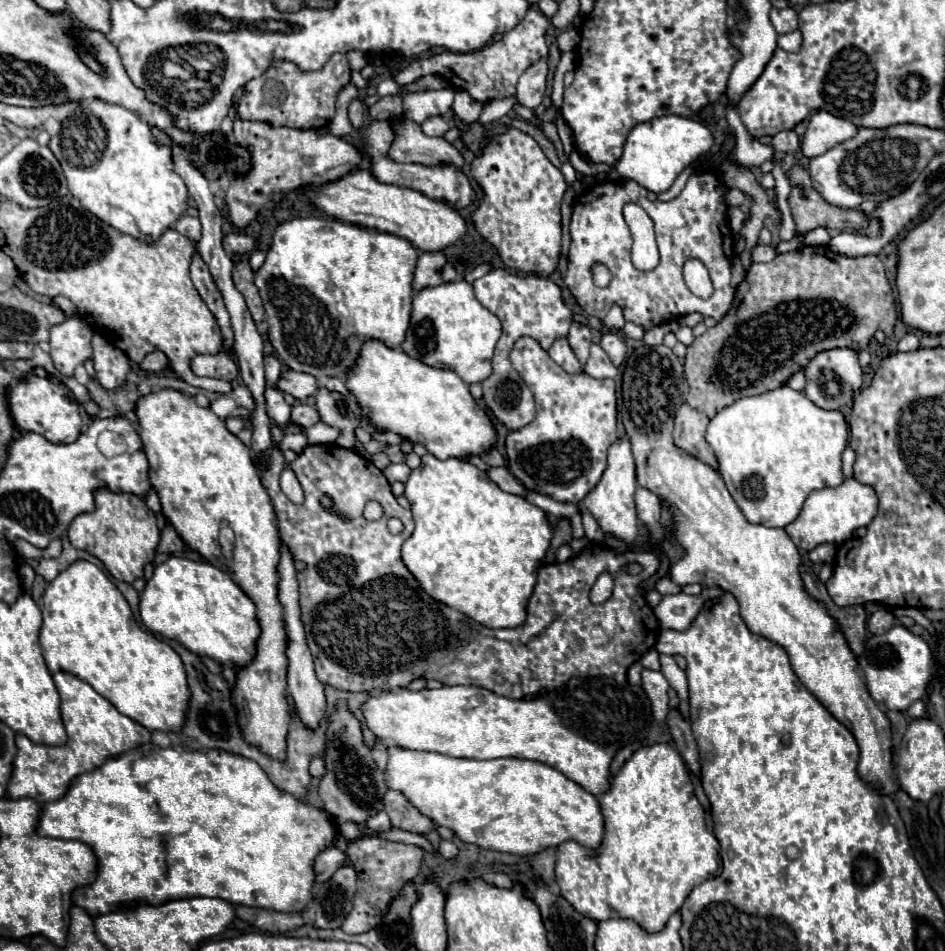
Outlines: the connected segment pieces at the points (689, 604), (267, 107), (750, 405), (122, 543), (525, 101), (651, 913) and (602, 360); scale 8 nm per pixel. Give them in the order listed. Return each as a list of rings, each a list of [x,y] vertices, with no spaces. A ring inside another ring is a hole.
[[[704,587],[702,595],[698,595],[698,597],[692,597],[686,593],[664,595],[662,601],[658,603],[658,607],[654,607],[654,615],[662,629],[684,631],[684,629],[688,629],[692,619],[698,615],[704,601],[710,597],[718,597],[718,595],[722,595],[722,589],[718,589],[718,587]]]
[[[334,53],[320,71],[304,73],[296,65],[278,61],[272,69],[246,83],[246,91],[238,103],[238,115],[252,121],[268,121],[270,125],[286,125],[294,129],[326,127],[336,113],[336,95],[350,83],[350,65],[342,53]]]
[[[782,385],[756,397],[742,397],[710,419],[706,441],[716,455],[718,473],[750,523],[786,527],[814,489],[844,481],[840,459],[848,443],[848,425],[842,417],[840,411],[824,411],[804,393]]]
[[[106,487],[94,491],[94,501],[96,501],[96,509],[92,513],[82,513],[82,515],[78,515],[70,523],[70,527],[68,527],[68,539],[70,539],[70,543],[76,549],[84,549],[84,551],[92,553],[94,557],[98,557],[106,565],[106,569],[110,571],[112,577],[116,577],[120,581],[126,581],[126,583],[132,583],[134,579],[138,579],[138,577],[144,575],[144,565],[154,559],[156,545],[160,541],[160,529],[156,525],[154,511],[150,511],[146,507],[146,503],[144,503],[142,497],[138,497],[134,493],[112,493]],[[140,509],[146,511],[144,517],[138,517]]]
[[[542,57],[520,75],[516,101],[530,109],[536,109],[544,99],[546,75],[548,75],[548,57]]]
[[[656,743],[634,751],[612,779],[610,789],[600,797],[600,809],[606,831],[598,849],[588,849],[576,841],[564,841],[556,847],[556,881],[560,893],[590,919],[628,917],[646,931],[660,931],[668,917],[682,907],[692,887],[714,877],[720,867],[720,845],[706,831],[704,809],[694,795],[694,785],[680,751],[670,743]]]
[[[592,345],[588,363],[584,365],[584,373],[588,373],[594,379],[606,379],[606,377],[614,379],[618,375],[618,367],[612,365],[612,361],[608,359],[608,355],[602,351],[600,345]]]

